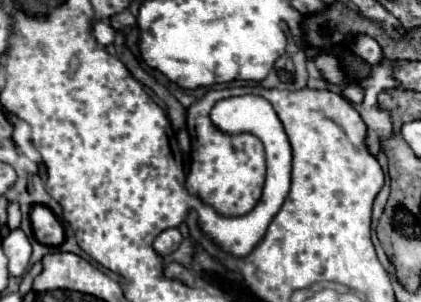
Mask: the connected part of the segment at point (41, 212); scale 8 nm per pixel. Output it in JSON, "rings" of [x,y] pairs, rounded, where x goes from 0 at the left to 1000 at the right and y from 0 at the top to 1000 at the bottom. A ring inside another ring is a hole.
{"rings":[[[107,679],[78,685],[74,745],[78,745],[78,772],[88,772],[88,785],[102,811],[140,818],[154,795],[154,765],[145,735]]]}

